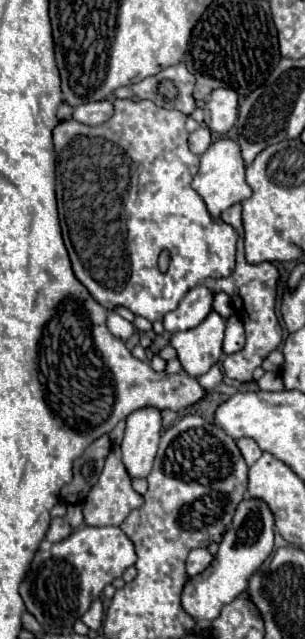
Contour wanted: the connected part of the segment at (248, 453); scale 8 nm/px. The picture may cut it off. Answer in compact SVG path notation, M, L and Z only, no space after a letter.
M238 439L236 443L238 443L238 449L242 451L242 457L246 459L248 465L254 465L254 463L260 459L262 451L260 451L260 447L256 445L254 439Z

